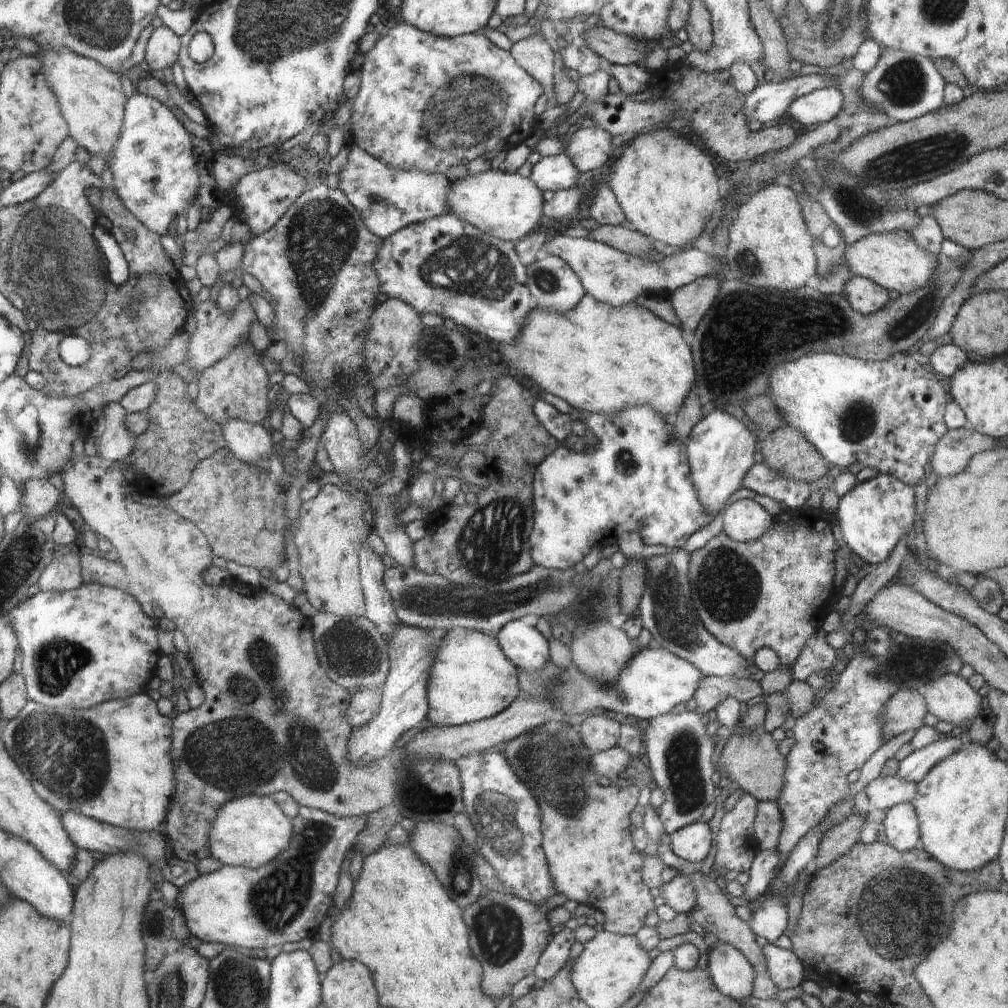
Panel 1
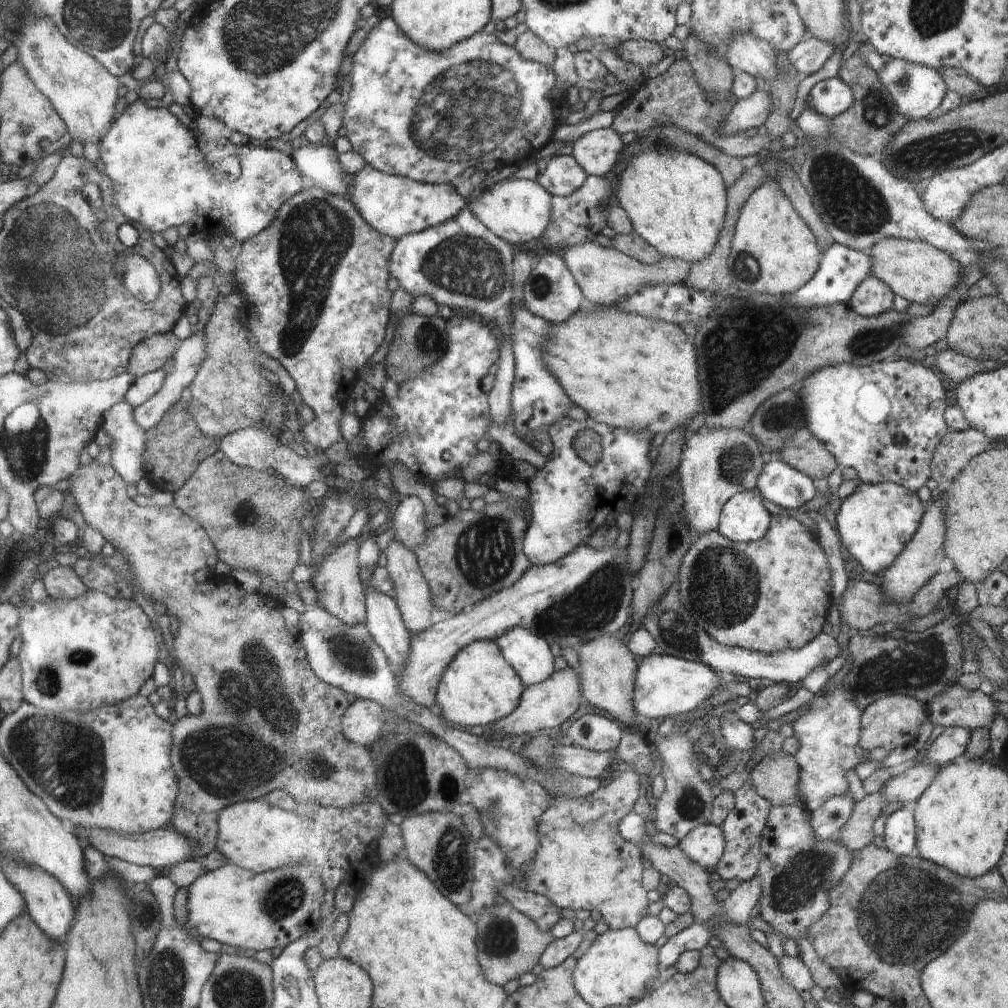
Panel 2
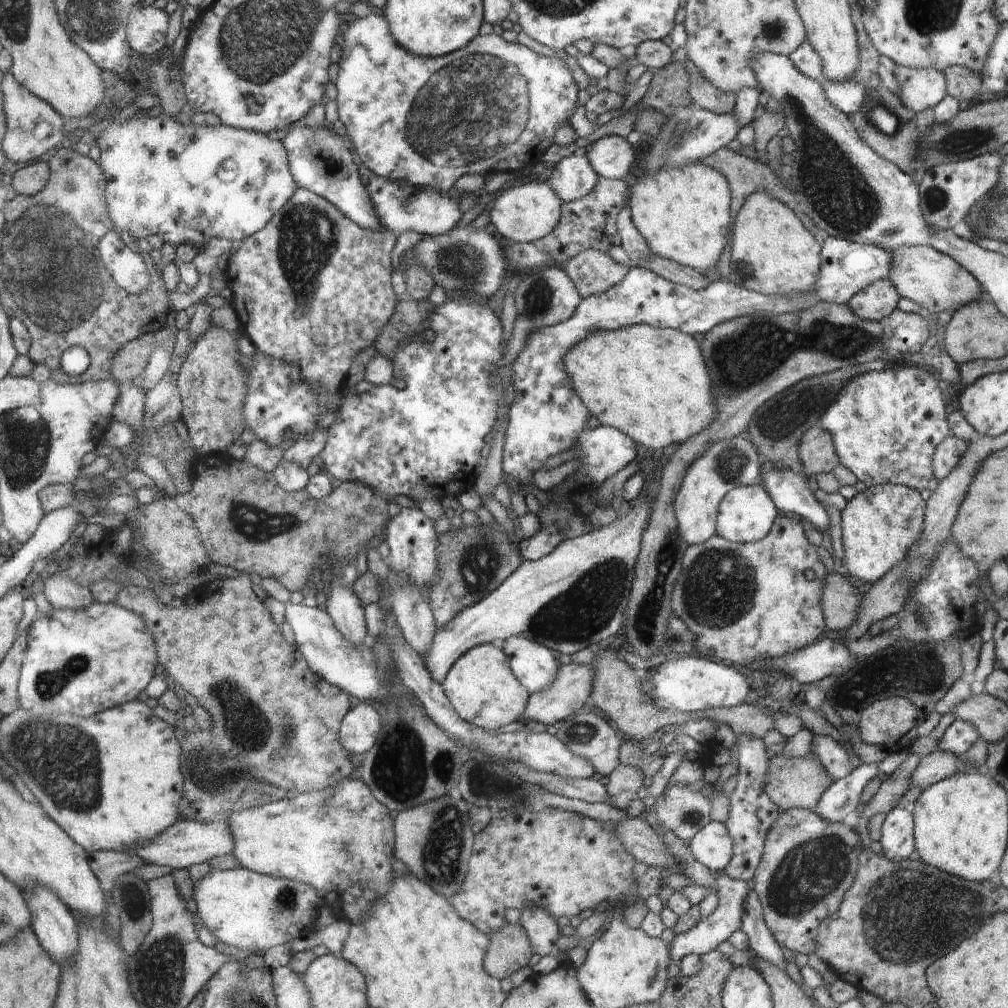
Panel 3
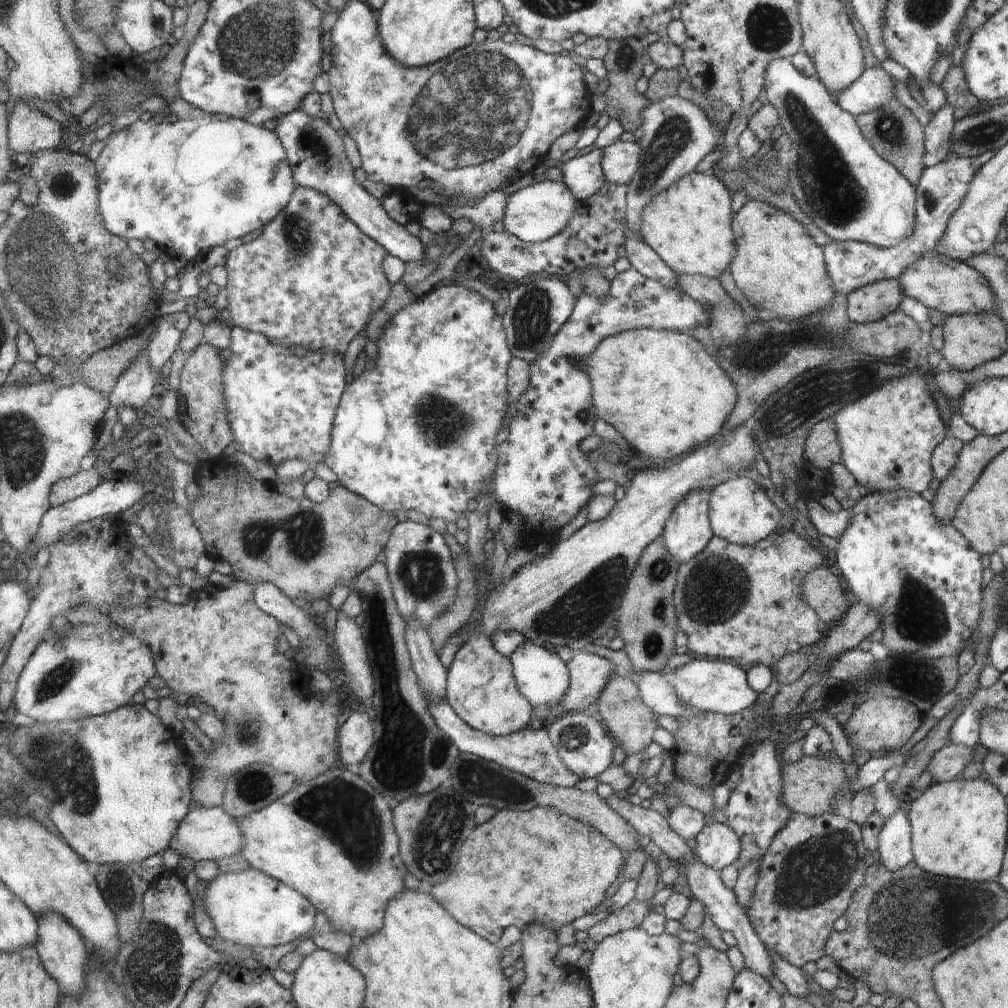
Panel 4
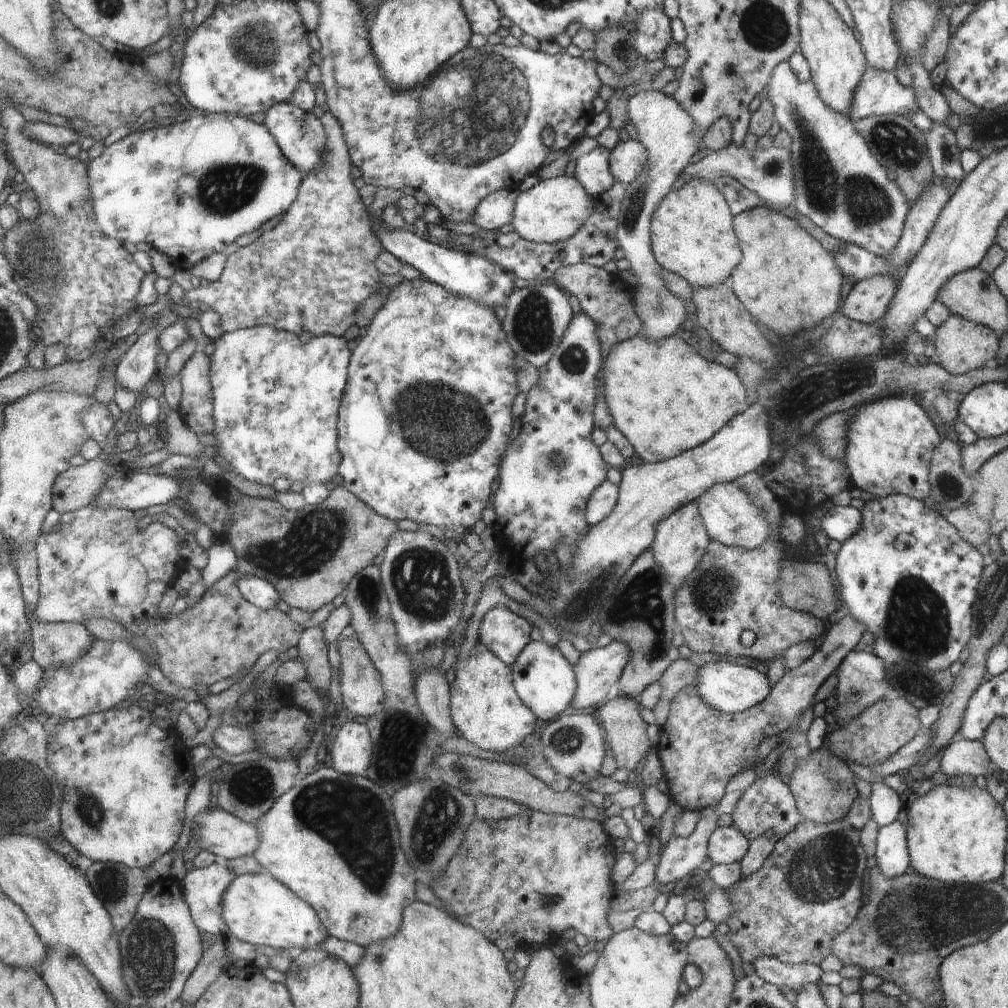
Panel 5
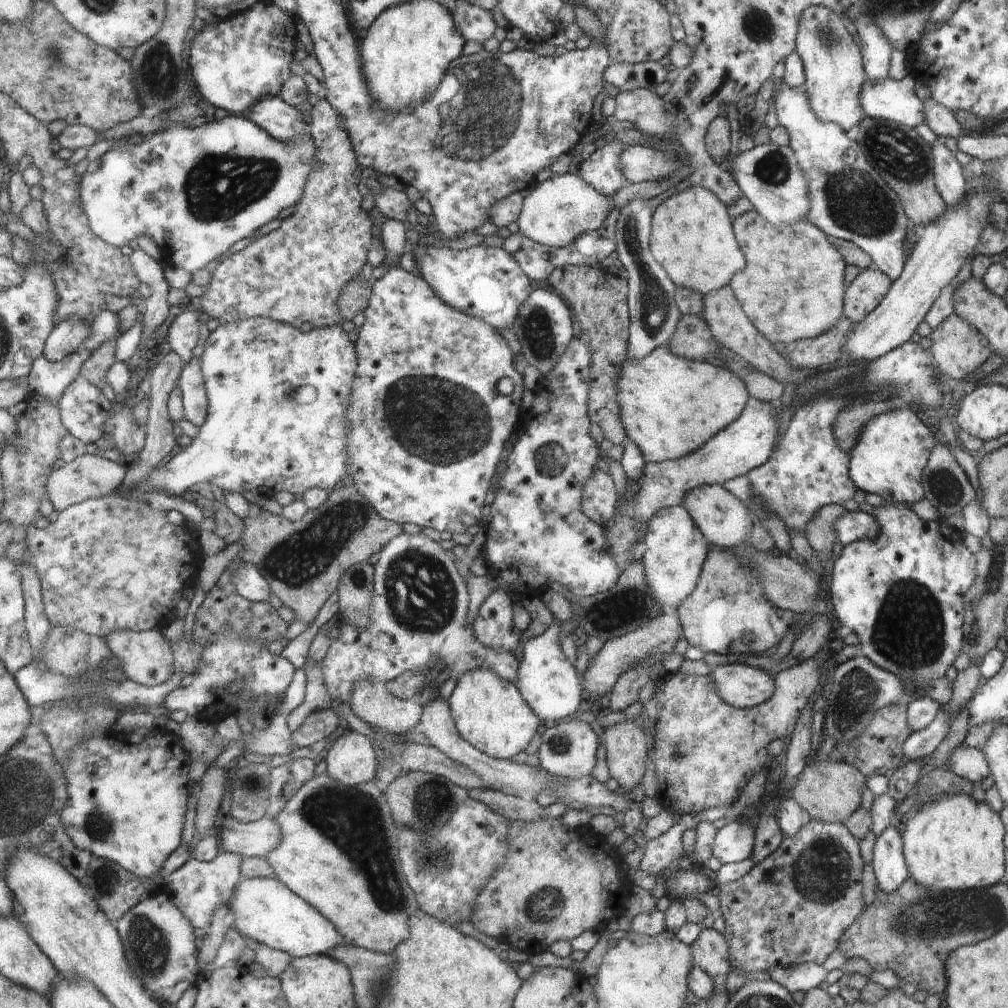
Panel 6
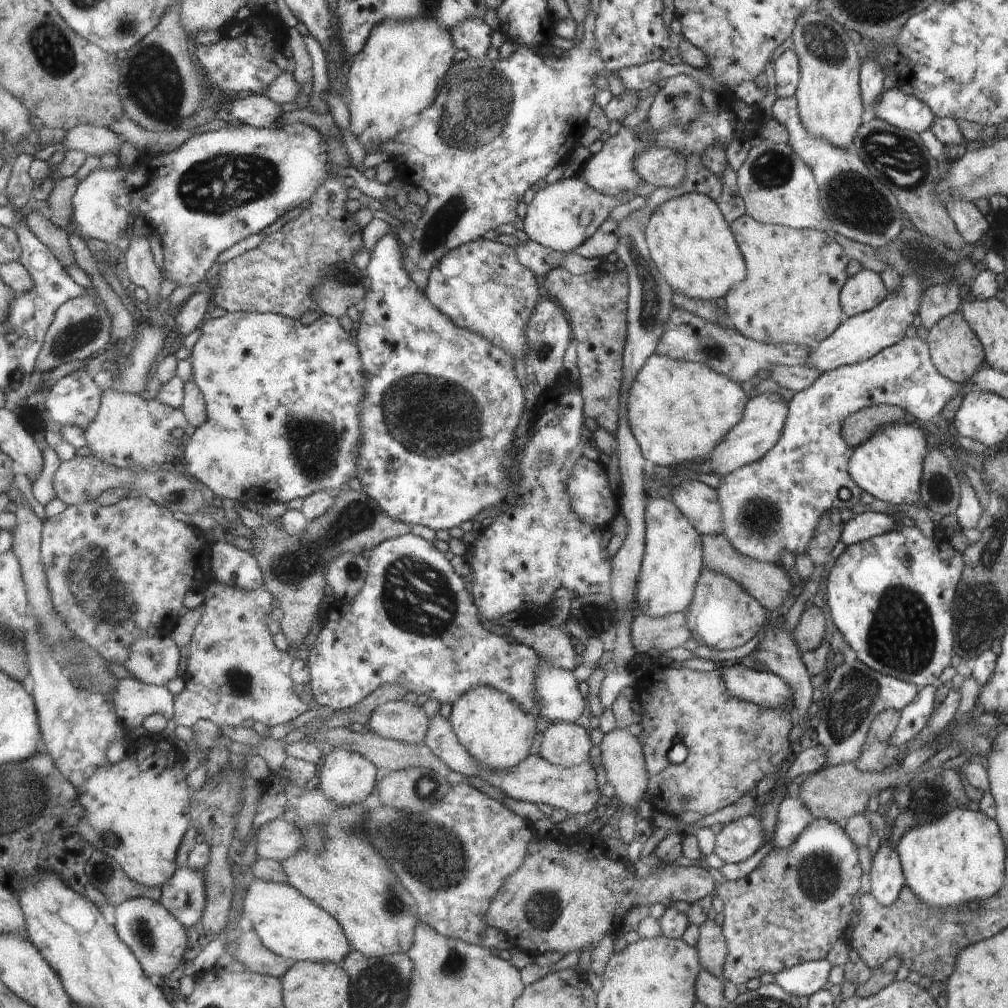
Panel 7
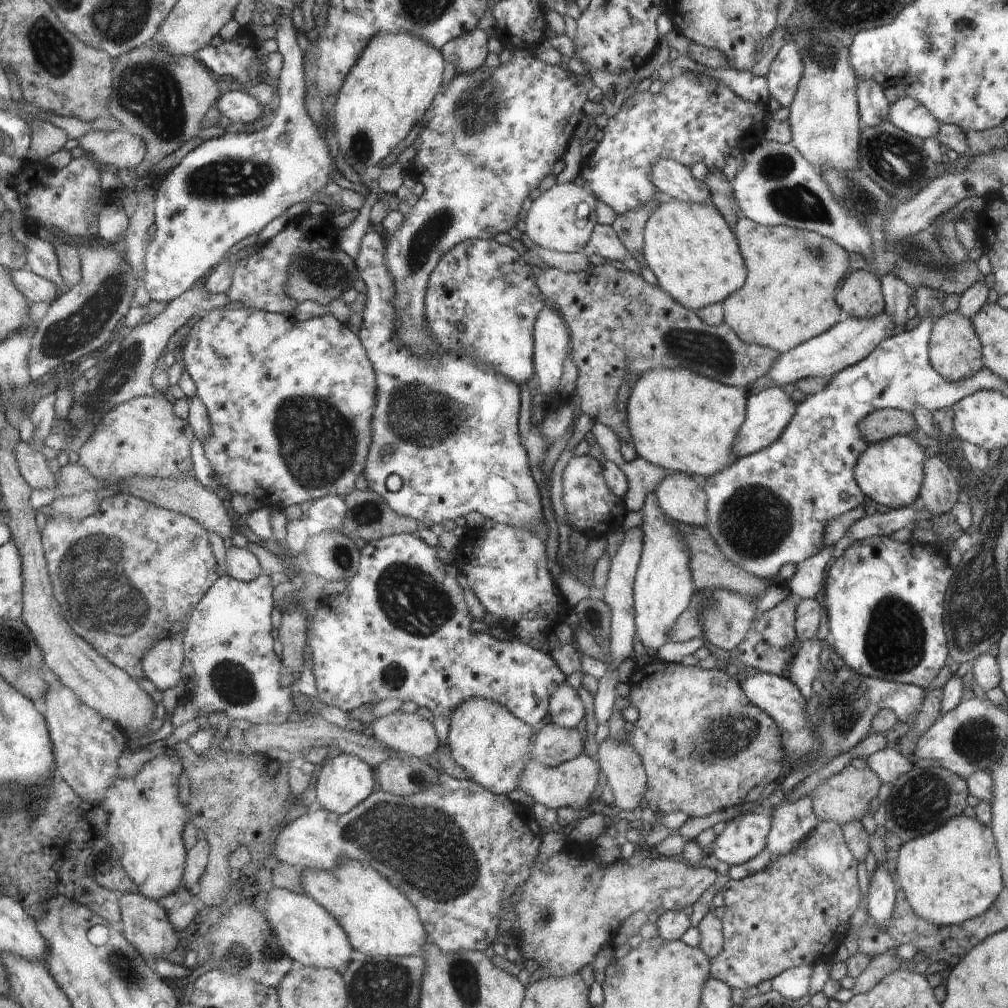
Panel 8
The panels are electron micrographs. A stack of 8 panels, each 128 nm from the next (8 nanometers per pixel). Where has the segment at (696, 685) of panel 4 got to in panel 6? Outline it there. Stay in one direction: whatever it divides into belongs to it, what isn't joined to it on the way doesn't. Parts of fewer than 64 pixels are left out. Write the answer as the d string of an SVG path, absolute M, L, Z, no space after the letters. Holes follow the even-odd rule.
M742 663L711 667L708 676L718 698L739 709L752 709L769 700L776 692L776 682L768 672Z

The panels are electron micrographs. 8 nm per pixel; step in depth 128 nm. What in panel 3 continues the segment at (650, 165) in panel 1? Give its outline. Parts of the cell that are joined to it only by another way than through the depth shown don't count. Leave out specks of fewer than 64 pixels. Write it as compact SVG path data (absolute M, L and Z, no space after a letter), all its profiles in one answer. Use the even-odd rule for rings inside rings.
M698 162L681 167L667 166L657 170L649 177L632 178L627 205L631 208L634 226L646 239L650 252L704 273L710 269L710 266L714 266L718 262L718 258L728 242L730 197L727 178L721 172Z

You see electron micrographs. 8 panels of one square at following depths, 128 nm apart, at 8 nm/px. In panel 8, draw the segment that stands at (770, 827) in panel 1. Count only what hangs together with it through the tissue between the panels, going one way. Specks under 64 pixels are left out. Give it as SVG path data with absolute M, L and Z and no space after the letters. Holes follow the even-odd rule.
M821 821L807 834L806 838L800 841L800 845L794 848L794 850L791 850L785 855L778 855L762 870L746 878L738 880L729 879L724 884L721 893L724 896L725 912L721 920L723 924L723 949L711 960L712 975L715 979L725 982L728 986L746 990L746 988L752 988L752 986L756 986L760 984L760 982L764 982L764 980L776 978L776 976L786 969L802 965L813 965L814 962L822 960L822 956L830 956L832 952L836 952L836 948L842 944L844 932L847 932L846 926L848 926L848 922L850 922L850 918L852 918L852 914L856 912L858 902L860 902L860 888L858 888L858 876L856 876L856 858L854 858L854 855L850 852L846 844L843 832L841 831L841 824L834 821Z

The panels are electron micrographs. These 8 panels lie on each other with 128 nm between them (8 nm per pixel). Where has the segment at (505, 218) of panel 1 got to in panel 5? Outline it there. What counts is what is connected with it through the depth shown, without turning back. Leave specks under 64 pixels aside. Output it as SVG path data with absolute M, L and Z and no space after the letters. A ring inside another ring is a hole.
M554 177L542 179L515 200L511 220L514 232L524 240L535 243L554 244L564 242L584 225L592 216L594 199L586 192L576 177Z

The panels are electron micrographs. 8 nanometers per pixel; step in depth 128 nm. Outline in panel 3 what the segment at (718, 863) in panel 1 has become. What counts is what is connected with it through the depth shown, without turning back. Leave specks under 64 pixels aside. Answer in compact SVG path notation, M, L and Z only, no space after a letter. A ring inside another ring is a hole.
M744 733L737 740L737 783L729 794L731 800L729 819L725 825L733 837L734 855L724 874L737 881L752 882L763 853L763 844L769 826L778 818L781 810L764 791L769 758L764 741L753 734Z

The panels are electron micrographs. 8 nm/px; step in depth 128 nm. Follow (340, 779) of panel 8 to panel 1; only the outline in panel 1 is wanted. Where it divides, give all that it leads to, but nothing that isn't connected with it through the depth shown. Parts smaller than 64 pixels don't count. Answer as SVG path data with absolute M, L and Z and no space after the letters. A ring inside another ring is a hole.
M380 687L354 692L348 710L348 720L353 723L355 729L365 728L374 722L374 718L381 710L383 696Z

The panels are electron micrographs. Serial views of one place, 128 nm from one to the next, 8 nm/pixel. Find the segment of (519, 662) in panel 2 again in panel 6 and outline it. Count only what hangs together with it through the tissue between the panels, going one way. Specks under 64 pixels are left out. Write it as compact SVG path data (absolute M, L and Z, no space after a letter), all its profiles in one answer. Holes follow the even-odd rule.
M554 620L543 634L530 636L523 644L516 684L522 698L529 703L534 712L542 720L552 720L552 722L558 722L570 716L585 705L580 674L575 671L558 642L562 631L556 624L557 621Z

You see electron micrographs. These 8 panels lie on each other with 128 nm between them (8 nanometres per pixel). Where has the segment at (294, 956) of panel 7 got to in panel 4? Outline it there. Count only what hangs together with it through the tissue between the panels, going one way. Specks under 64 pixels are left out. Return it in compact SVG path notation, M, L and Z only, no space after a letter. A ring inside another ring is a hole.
M252 867L226 873L212 881L207 888L205 903L225 941L257 950L288 944L304 936L314 926L316 918L316 908L309 898L294 890L294 887Z

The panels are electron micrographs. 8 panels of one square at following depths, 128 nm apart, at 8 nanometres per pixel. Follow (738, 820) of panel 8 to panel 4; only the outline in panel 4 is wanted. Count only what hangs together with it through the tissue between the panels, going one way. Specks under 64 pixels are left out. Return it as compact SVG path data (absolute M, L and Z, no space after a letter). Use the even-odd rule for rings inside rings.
M712 822L693 840L695 856L706 866L721 871L738 862L740 857L740 839L727 823Z

